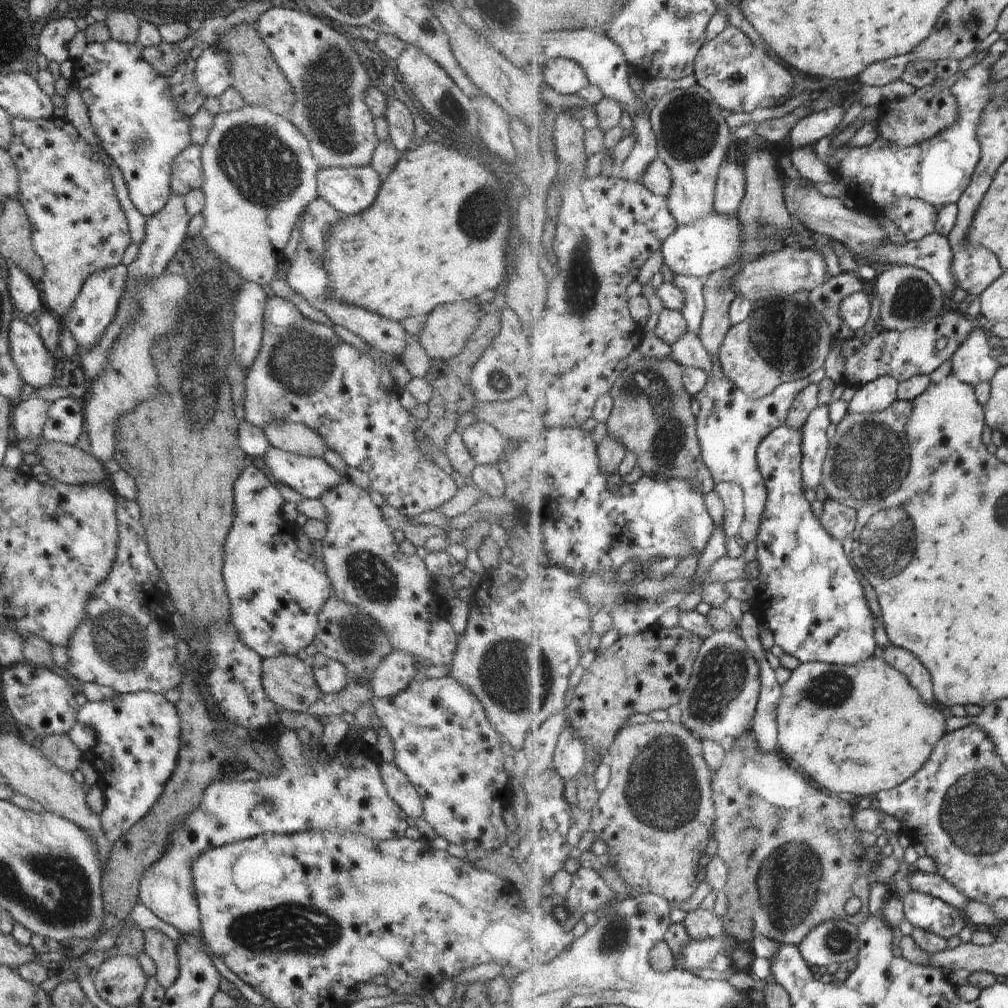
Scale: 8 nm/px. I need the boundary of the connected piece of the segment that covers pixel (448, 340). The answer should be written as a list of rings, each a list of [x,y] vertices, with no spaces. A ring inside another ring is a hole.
[[[461,301],[453,304],[444,304],[432,310],[422,319],[421,332],[417,337],[420,346],[433,360],[449,360],[463,352],[467,341],[479,326],[483,312],[476,301]]]

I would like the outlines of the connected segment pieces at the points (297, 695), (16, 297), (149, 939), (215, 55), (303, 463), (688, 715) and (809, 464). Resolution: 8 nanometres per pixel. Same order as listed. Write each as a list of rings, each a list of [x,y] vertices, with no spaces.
[[[294,655],[264,659],[262,685],[273,704],[280,709],[308,713],[308,708],[321,696],[313,669]]]
[[[9,264],[9,267],[7,288],[13,301],[13,307],[26,315],[37,312],[43,303],[42,297],[39,296],[38,285],[34,284],[15,265]]]
[[[146,930],[144,932],[146,953],[156,965],[156,981],[165,990],[176,983],[179,976],[179,961],[176,946],[168,936],[160,930]]]
[[[216,46],[202,48],[202,55],[195,60],[193,78],[204,97],[218,99],[231,87],[230,66]]]
[[[272,447],[263,457],[267,468],[280,482],[304,499],[319,500],[324,492],[340,485],[343,476],[322,457],[306,457]]]
[[[729,629],[717,632],[705,640],[699,662],[696,662],[691,689],[686,691],[679,703],[683,713],[682,724],[702,740],[721,743],[726,738],[734,738],[738,742],[753,729],[762,691],[762,670],[758,660],[752,656],[747,640],[743,636],[738,636],[736,632],[730,632]]]
[[[821,405],[811,416],[803,429],[805,486],[818,489],[824,483],[825,465],[831,450],[828,430],[832,426],[830,408]]]

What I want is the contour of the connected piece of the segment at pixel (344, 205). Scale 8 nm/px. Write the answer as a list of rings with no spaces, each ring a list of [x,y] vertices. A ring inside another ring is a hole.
[[[370,166],[320,169],[316,177],[318,197],[346,217],[369,210],[382,184]]]

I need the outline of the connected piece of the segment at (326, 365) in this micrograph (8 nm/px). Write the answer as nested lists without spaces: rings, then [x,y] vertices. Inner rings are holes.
[[[273,295],[267,296],[265,303],[263,322],[262,322],[262,337],[261,348],[259,349],[256,359],[253,364],[247,369],[245,376],[245,406],[248,410],[248,418],[250,422],[254,422],[254,416],[260,416],[264,418],[265,422],[270,422],[273,419],[280,421],[289,421],[292,423],[301,423],[308,426],[311,430],[314,430],[324,440],[327,449],[336,451],[342,460],[348,467],[357,468],[362,472],[368,474],[370,479],[370,489],[378,491],[386,500],[389,506],[395,508],[404,517],[411,518],[427,511],[437,510],[442,507],[446,502],[452,500],[452,498],[459,493],[459,489],[455,484],[455,480],[446,474],[444,470],[441,470],[438,466],[435,466],[433,462],[426,457],[421,449],[419,443],[416,442],[415,432],[418,427],[419,421],[408,411],[406,411],[399,402],[399,388],[395,384],[391,374],[390,367],[395,366],[398,362],[401,362],[401,357],[392,355],[386,352],[381,352],[376,348],[371,347],[366,354],[361,354],[358,348],[346,344],[335,333],[332,328],[327,325],[319,324],[305,318],[292,302],[288,302],[280,296]]]

